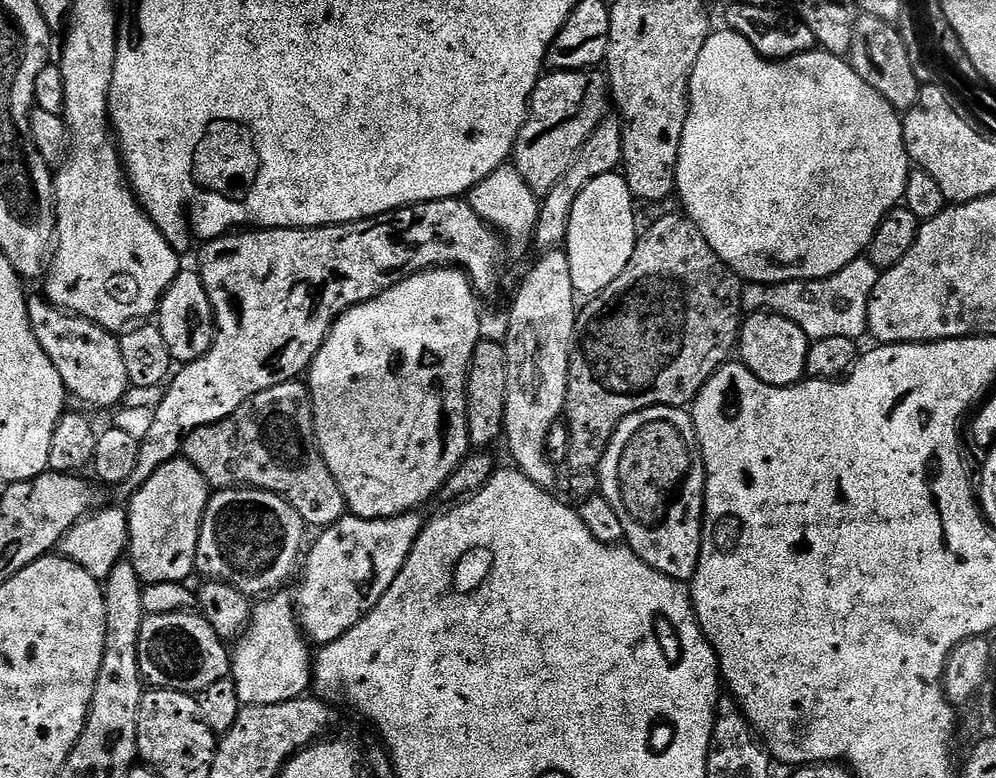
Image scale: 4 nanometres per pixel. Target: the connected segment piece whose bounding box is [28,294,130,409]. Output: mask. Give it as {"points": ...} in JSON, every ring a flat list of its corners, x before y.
{"points":[[40,294,29,299,28,317,34,338,38,338,38,346,46,350,46,358,54,362,58,374,62,374,65,389,71,395,73,392,92,408,115,409,123,401,130,385,117,333,108,332,86,318,56,308]]}

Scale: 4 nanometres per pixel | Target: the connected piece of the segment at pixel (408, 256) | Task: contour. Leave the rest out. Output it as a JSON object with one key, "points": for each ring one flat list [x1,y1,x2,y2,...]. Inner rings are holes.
{"points":[[457,198,454,200,427,200,421,204,407,204,407,206,404,208,395,208,393,212,384,212,380,216,371,216,371,218,368,220,355,220,349,224,328,224,325,226,325,228,266,228,263,230,240,230,235,234,220,236,216,240,209,240,201,248,204,249,202,249,200,252,200,264,198,263,198,271,200,277,202,278,202,282,206,286,206,294,210,294,210,306,212,307,214,318,216,319,216,333,214,334,212,345,210,346,210,350,207,352,207,354,205,354,202,358,198,358,194,362,183,365,183,367,181,367,179,371,177,371,175,375,171,377,170,383,167,385,165,390,165,397,162,398,161,404,155,408,154,422,151,424,150,430,147,431,146,436,140,440,140,449,138,450,138,466,134,466,134,474,130,474,130,478,126,481,126,483,119,485,118,492,121,492,121,494,124,495,124,498,131,497,133,493,137,492,137,490,140,489,142,485,157,472,158,469,160,469,162,466,166,466,166,462,177,459,177,457,181,455,185,438,188,437,191,432,198,430,207,424,222,422,222,418,230,418,230,414,234,414,234,410,238,410,238,406,242,406,242,402,246,402,250,398,254,398,254,394,262,394,262,390,270,390,270,386,278,386,287,380,294,380,303,377,305,373,307,373,308,368,312,365,312,359,318,354,318,350,322,346,322,342,328,337,328,331,331,330,332,323,335,322,335,320,346,310,350,310,362,302,370,302,374,298,378,298,378,294,382,294,386,290,390,290,390,286,394,286,398,282,402,282,407,276,413,276,416,272,424,271,425,268,459,268,460,271,464,272,468,276,469,280,472,282,472,287,476,289,477,293,479,293,481,297,488,296,500,284,500,267,502,267,504,264,504,248,506,252,506,244,500,233,497,232,491,224,487,224,487,222,484,221,483,218,478,214,474,214,474,210,468,204,467,199,464,198]]}

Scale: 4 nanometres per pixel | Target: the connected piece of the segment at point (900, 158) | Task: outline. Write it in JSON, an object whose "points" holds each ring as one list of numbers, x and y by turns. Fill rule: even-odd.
{"points":[[727,30,713,31,708,37,702,54,694,66,688,91,688,117,682,130,682,146,676,167,676,191,680,196,683,215,688,216,702,230,702,238,710,242,710,250,726,262,740,277,741,281,754,284,788,283,791,280,821,280,838,274,850,262,861,259,867,253,878,226,904,199,906,178,910,171,908,151,904,145,904,121,901,113,878,94,852,69,845,57,832,56,823,50,804,52,788,60,765,60,742,38]]}

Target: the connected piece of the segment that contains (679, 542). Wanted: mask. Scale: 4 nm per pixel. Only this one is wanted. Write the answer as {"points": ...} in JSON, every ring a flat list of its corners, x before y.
{"points":[[644,408,635,412,614,430,598,469,599,495,614,506,622,521,627,547,646,566,681,582,691,581,698,570,698,554,704,533,704,491,706,470,691,415,683,408]]}

